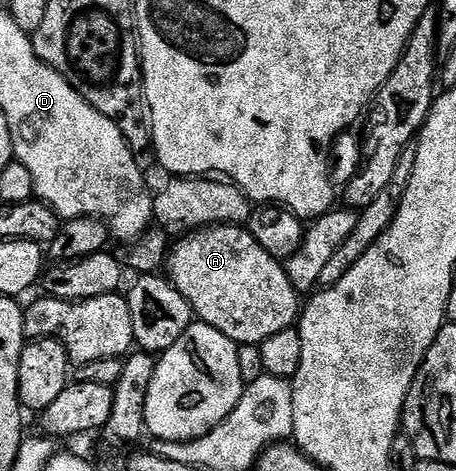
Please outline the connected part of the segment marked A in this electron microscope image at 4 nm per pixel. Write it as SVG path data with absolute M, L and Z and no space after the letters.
M205 226L202 230L182 235L170 247L165 274L177 292L185 296L198 321L217 328L217 332L229 336L229 340L239 346L258 346L260 342L269 340L269 336L292 329L299 321L301 294L293 288L286 265L280 259L269 256L269 252L257 244L250 229L243 226Z

